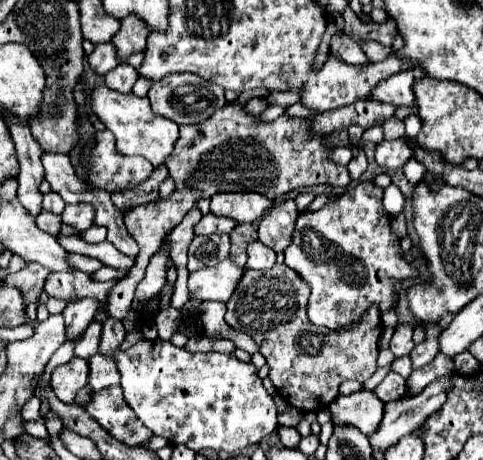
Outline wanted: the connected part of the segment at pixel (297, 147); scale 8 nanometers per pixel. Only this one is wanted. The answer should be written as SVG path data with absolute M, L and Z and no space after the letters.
M226 105L204 123L182 125L174 151L166 159L166 167L176 183L172 197L138 205L124 217L126 229L136 239L140 253L127 276L108 293L108 316L122 320L128 314L150 257L160 249L166 233L182 221L200 197L212 197L220 191L258 191L276 199L292 189L318 183L346 187L350 183L348 171L346 167L330 163L328 151L330 147L324 145L324 137L310 131L306 119L280 115L272 123L258 123L256 117L238 105Z

